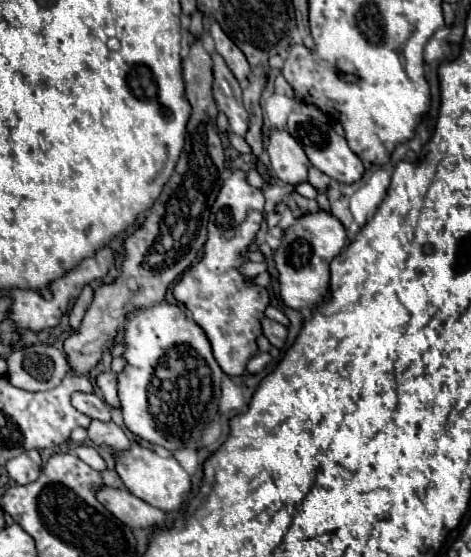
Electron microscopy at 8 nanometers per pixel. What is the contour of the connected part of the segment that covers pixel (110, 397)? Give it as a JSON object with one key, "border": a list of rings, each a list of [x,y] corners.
{"border":[[[102,373],[98,377],[98,385],[104,393],[104,401],[110,405],[110,407],[118,407],[120,401],[118,401],[118,395],[116,395],[116,373]]]}

